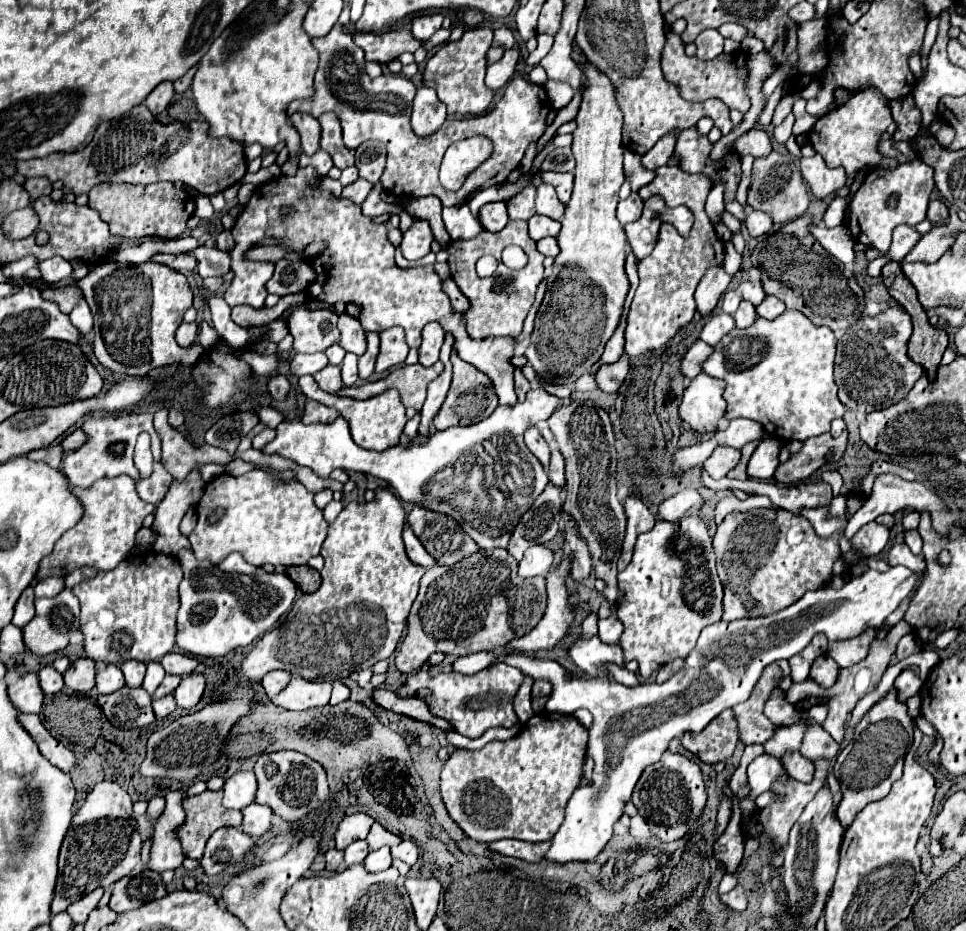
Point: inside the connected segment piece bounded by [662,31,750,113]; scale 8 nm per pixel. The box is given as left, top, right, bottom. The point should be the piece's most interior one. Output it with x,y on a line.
723,77

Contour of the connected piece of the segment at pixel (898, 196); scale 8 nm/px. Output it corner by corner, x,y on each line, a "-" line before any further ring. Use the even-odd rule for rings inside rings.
914,159
910,163
900,163
896,169
872,169
860,189
856,191
852,203
850,203
850,233
856,241
876,247
880,251
888,251
892,241
892,231
896,225
918,225
926,219
930,193
934,191
934,179
932,179
932,167
926,163
920,163
920,159

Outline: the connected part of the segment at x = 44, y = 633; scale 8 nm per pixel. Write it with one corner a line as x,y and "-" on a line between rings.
70,589
50,599
36,599
36,615
22,629
26,647
44,657
58,653
68,645
74,629
80,625
80,605

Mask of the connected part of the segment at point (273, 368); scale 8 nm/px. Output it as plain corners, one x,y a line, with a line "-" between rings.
248,350
242,358
252,367
256,375
270,377
277,373
279,359
276,354
259,355

